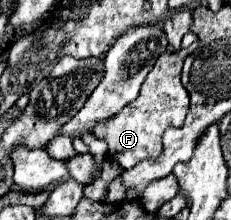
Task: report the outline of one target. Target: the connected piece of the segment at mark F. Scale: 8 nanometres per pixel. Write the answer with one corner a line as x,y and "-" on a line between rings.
198,40
182,50
176,50
172,54
162,54
150,74
146,76
140,96
122,108
120,114
108,118
104,124
98,124
94,128
94,136
104,140
108,144
108,158
118,162
120,168
130,170
138,162
146,158
156,158
162,152
162,134
168,126
182,126
186,112
188,112
188,92
180,82
182,62
184,58
198,48

